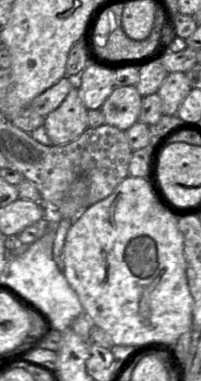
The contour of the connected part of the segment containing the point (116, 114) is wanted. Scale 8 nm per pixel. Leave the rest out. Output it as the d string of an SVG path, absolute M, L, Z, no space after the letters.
M136 86L116 87L100 108L105 123L126 131L138 121L142 100Z

